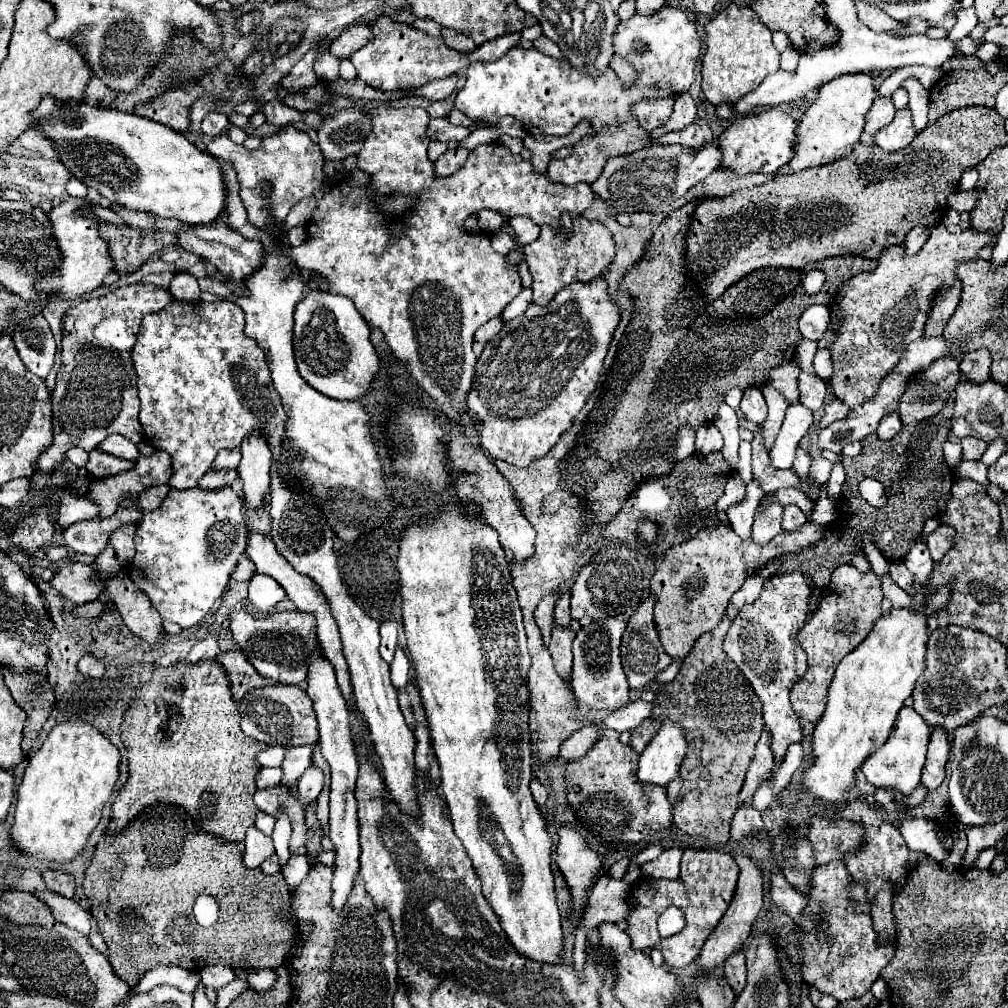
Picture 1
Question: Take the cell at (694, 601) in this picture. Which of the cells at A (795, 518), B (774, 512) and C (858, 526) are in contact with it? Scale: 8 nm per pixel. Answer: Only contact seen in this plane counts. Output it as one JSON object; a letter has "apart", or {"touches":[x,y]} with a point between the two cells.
{"A":{"touches":[796,530]},"B":{"touches":[766,542]},"C":{"touches":[810,544]}}

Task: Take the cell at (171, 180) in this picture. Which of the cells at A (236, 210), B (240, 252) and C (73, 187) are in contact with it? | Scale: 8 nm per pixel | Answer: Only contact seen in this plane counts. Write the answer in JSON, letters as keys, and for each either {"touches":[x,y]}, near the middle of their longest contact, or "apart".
{"A":{"touches":[224,187]},"B":{"touches":[207,223]},"C":{"touches":[80,180]}}

